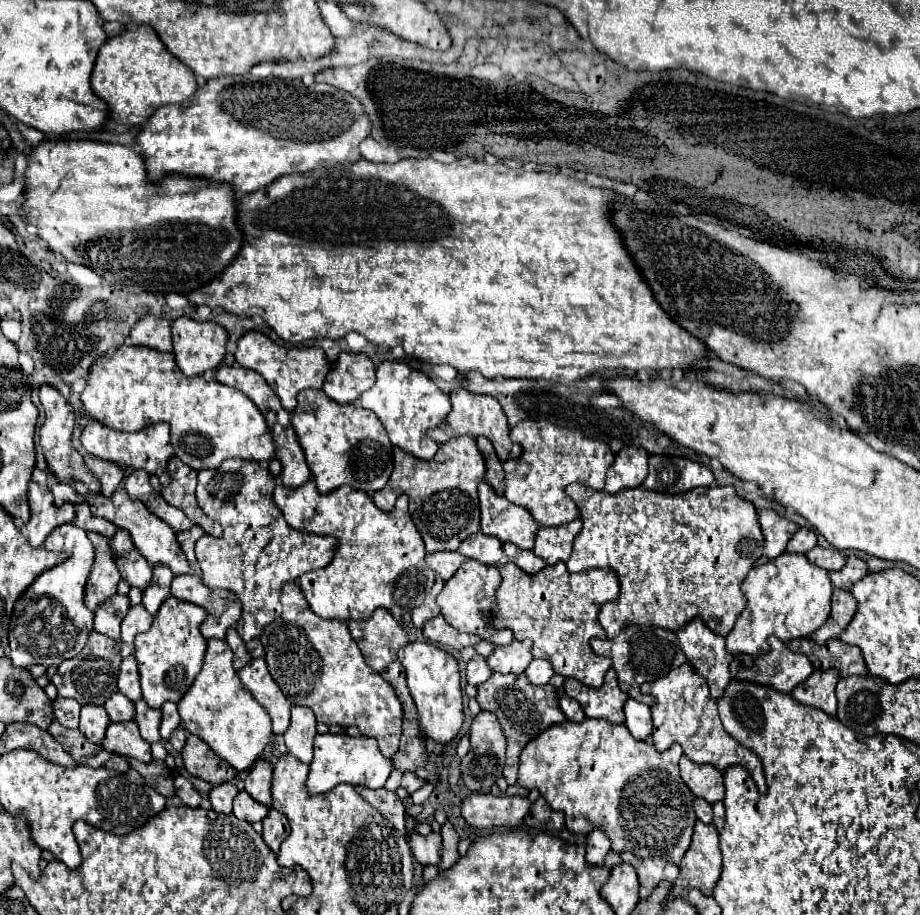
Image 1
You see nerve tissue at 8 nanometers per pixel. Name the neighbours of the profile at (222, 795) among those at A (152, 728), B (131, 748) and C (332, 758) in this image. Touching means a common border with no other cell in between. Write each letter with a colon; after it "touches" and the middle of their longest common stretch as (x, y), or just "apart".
A: apart
B: apart
C: apart

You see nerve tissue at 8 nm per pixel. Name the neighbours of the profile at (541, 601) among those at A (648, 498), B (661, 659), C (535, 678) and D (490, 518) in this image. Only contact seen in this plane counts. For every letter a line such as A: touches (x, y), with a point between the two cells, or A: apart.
A: touches (609, 601)
B: touches (596, 652)
C: touches (547, 660)
D: apart

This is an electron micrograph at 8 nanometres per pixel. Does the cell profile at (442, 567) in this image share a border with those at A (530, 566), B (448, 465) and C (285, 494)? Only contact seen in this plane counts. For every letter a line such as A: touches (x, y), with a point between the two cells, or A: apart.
A: apart
B: touches (441, 550)
C: touches (429, 566)

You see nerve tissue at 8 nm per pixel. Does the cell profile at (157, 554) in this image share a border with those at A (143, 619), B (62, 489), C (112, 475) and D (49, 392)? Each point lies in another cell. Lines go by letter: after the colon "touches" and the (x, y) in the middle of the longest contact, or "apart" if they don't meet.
A: apart
B: touches (79, 492)
C: touches (112, 494)
D: touches (86, 487)

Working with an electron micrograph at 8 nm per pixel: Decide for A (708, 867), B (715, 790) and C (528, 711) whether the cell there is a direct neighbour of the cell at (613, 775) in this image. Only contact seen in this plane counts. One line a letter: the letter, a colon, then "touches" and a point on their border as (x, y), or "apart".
A: touches (690, 843)
B: touches (682, 778)
C: touches (529, 741)

